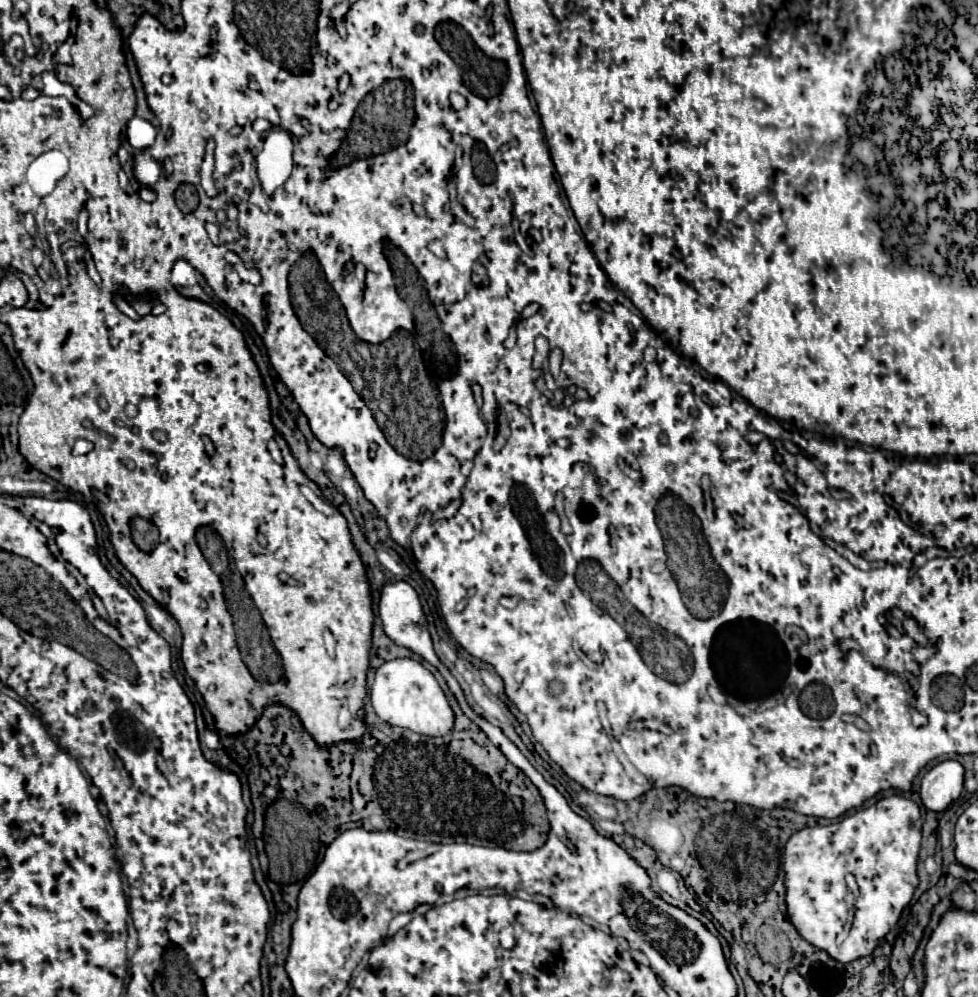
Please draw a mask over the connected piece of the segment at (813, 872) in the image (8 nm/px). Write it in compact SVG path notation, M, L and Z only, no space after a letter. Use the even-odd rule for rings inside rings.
M888 795L876 801L874 805L860 809L832 825L806 827L794 833L794 837L788 839L786 849L784 849L784 875L786 875L784 901L788 909L788 919L796 927L796 931L808 943L826 951L832 959L840 963L852 963L860 957L870 957L874 949L880 945L880 941L900 921L904 909L910 905L914 897L914 891L918 889L920 879L918 879L916 865L918 865L918 851L920 851L920 831L922 831L920 807L902 795ZM846 873L852 873L858 881L860 895L856 901L844 879ZM852 907L856 909L854 921L852 921L850 931L844 937L846 917Z

